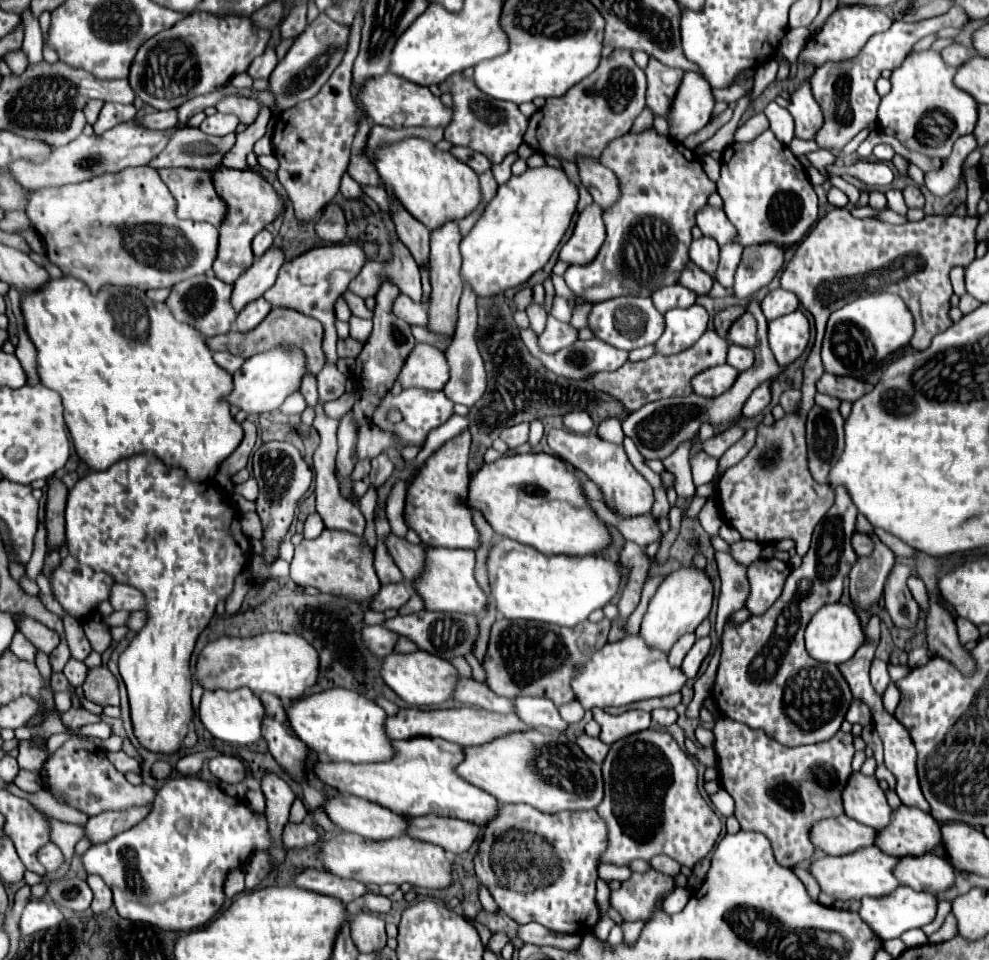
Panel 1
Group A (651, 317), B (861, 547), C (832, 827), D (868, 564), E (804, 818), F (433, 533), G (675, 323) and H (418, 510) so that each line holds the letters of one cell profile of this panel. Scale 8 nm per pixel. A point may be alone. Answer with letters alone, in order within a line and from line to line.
A
B
C
D
E
F H
G

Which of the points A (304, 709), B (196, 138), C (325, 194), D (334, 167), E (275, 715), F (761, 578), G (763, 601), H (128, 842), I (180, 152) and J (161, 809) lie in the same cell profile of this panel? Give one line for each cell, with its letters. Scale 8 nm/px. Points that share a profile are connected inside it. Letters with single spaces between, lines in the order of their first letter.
A
B I
C D
E
F G
H J

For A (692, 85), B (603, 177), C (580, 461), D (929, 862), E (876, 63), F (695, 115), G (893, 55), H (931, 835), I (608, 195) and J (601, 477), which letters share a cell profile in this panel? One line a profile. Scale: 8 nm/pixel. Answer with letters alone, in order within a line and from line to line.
A F
B I
C J
D
E G
H

